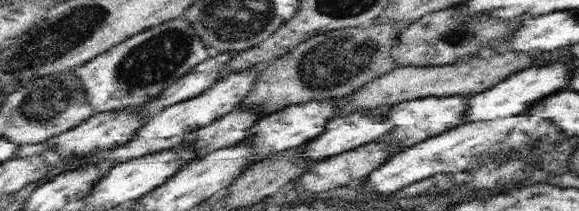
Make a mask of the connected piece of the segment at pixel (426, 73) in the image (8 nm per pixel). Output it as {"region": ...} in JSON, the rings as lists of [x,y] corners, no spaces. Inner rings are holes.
{"region":[[[507,51],[506,53],[487,53],[458,59],[454,63],[439,66],[397,66],[355,92],[339,99],[339,115],[346,116],[356,110],[376,109],[383,105],[393,106],[400,102],[428,96],[448,97],[452,95],[473,96],[489,87],[504,81],[509,75],[518,73],[532,65],[530,57],[535,51]]]}

